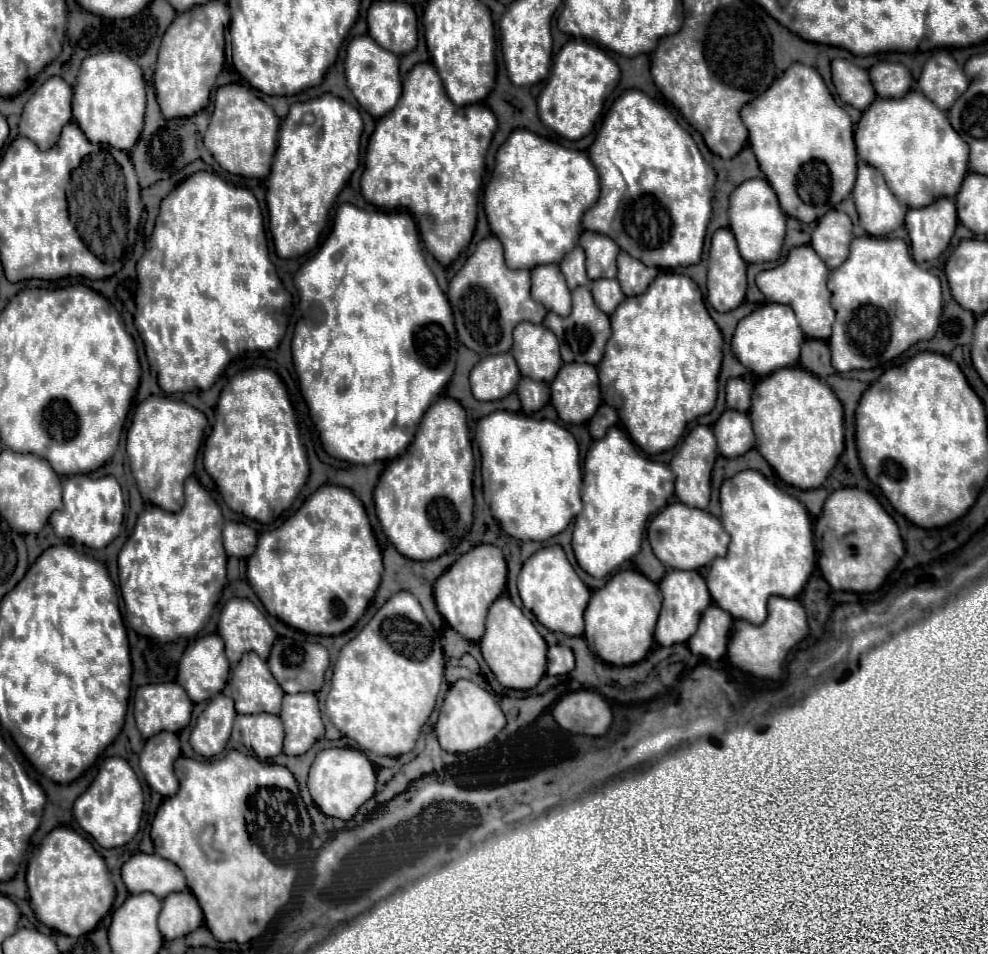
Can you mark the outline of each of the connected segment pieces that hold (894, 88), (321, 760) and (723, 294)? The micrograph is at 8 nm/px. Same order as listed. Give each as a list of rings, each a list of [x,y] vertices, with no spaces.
[[[891,61],[877,63],[877,71],[875,71],[875,65],[873,65],[869,69],[869,77],[871,77],[873,87],[877,85],[877,97],[905,95],[913,85],[911,71],[905,65],[891,63]]]
[[[349,747],[323,749],[317,753],[317,757],[311,765],[307,789],[309,789],[309,793],[321,813],[325,813],[327,817],[337,817],[337,819],[349,821],[355,817],[357,809],[373,797],[375,769],[363,751],[349,749]]]
[[[719,229],[713,235],[709,251],[707,299],[715,311],[733,311],[745,301],[747,263],[737,251],[735,237],[729,229]]]

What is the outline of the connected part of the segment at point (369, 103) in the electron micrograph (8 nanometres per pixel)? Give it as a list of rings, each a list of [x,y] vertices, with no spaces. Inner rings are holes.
[[[359,35],[349,41],[347,59],[345,59],[345,75],[347,75],[347,87],[351,89],[359,105],[375,119],[383,117],[399,101],[399,95],[401,95],[399,57],[379,47],[369,35]]]

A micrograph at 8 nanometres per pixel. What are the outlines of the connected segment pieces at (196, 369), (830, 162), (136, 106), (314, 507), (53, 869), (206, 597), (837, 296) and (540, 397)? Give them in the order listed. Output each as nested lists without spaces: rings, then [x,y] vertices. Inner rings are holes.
[[[197,171],[191,177],[187,177],[179,187],[175,187],[161,203],[157,221],[155,221],[155,231],[152,232],[146,241],[145,252],[143,257],[137,263],[137,313],[135,313],[135,327],[145,343],[145,353],[149,359],[151,369],[157,373],[157,383],[165,393],[185,393],[185,391],[205,391],[211,389],[213,383],[217,381],[217,377],[223,373],[223,369],[227,367],[231,360],[237,358],[237,355],[247,353],[249,351],[269,351],[275,349],[285,333],[285,325],[287,325],[287,313],[291,309],[291,297],[285,291],[283,283],[279,281],[277,269],[275,265],[269,261],[269,253],[267,253],[267,239],[265,239],[265,229],[263,226],[263,217],[261,217],[261,209],[259,203],[255,199],[255,195],[249,189],[243,187],[235,187],[225,183],[219,175],[215,173],[207,173],[207,171]]]
[[[793,63],[763,95],[741,109],[741,119],[749,129],[749,143],[759,161],[759,167],[775,189],[787,215],[797,217],[803,223],[811,223],[829,213],[851,193],[857,173],[853,123],[847,111],[837,105],[817,69],[803,63]]]
[[[103,51],[83,59],[77,83],[73,85],[73,119],[91,143],[107,143],[115,149],[129,151],[143,129],[145,117],[145,81],[141,67],[119,55],[119,51]]]
[[[323,485],[309,497],[303,507],[293,513],[281,527],[267,531],[259,537],[255,555],[247,561],[247,579],[253,591],[259,595],[267,613],[279,617],[283,623],[311,635],[341,635],[351,629],[363,609],[373,599],[383,573],[381,549],[371,535],[367,513],[363,503],[345,487]],[[335,603],[345,607],[343,615],[337,613]]]
[[[55,827],[41,843],[39,853],[29,861],[27,887],[35,917],[69,937],[79,937],[97,927],[115,899],[115,885],[107,865],[87,839],[71,827]]]
[[[189,477],[185,481],[185,505],[179,513],[169,513],[159,507],[147,507],[139,515],[131,537],[119,553],[119,587],[127,609],[127,623],[131,629],[135,629],[143,637],[167,643],[177,641],[179,637],[193,637],[205,627],[223,587],[227,584],[227,555],[221,543],[221,529],[221,509],[195,477]]]
[[[871,235],[855,237],[851,241],[849,259],[831,271],[829,277],[831,305],[835,309],[833,335],[829,339],[829,349],[833,357],[833,367],[837,371],[853,369],[873,369],[897,355],[905,353],[911,345],[923,339],[931,339],[939,327],[941,317],[941,283],[939,277],[921,269],[909,255],[909,247],[903,239],[877,239]]]
[[[523,377],[517,387],[517,395],[521,399],[521,411],[525,415],[539,411],[549,401],[549,385],[543,381],[533,381]]]

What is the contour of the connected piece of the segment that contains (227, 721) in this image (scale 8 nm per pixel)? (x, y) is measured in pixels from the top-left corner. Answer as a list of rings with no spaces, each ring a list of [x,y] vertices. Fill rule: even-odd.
[[[223,693],[215,695],[207,709],[197,717],[197,725],[191,733],[191,747],[195,753],[203,757],[219,755],[231,737],[235,715],[233,699]]]

